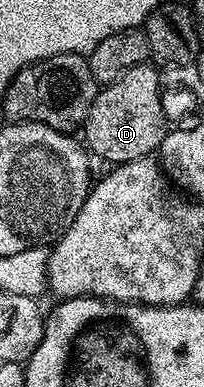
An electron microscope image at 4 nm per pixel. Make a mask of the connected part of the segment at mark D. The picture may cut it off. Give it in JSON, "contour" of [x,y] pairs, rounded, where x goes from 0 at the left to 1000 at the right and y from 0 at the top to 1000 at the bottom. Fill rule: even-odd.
{"contour":[[[706,163],[613,183],[593,204],[490,227],[397,326],[402,362],[471,408],[485,403],[574,429],[652,411],[740,406],[775,388],[828,339],[828,315],[794,284],[804,233],[784,227],[779,186],[755,165]]]}

